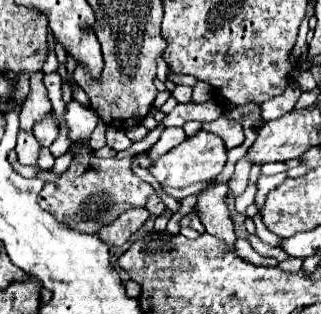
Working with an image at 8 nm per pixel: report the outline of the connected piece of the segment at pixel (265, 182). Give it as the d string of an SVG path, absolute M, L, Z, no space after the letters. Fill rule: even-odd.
M281 172L281 174L275 174L275 176L261 176L261 178L257 180L257 186L259 186L259 192L257 192L257 204L259 204L259 208L263 206L267 192L273 190L273 188L277 188L285 178L287 178L287 174Z

